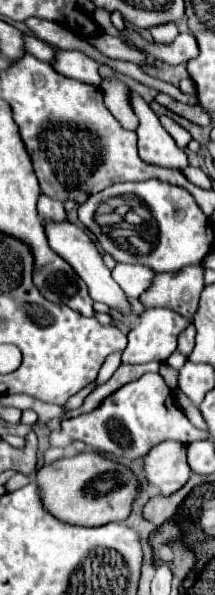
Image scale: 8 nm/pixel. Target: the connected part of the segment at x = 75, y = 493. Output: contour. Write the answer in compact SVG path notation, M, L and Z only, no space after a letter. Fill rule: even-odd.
M92 451L44 465L36 473L36 485L42 505L52 517L80 527L100 527L112 521L124 521L130 515L134 497L138 495L136 477L126 465L108 461Z

